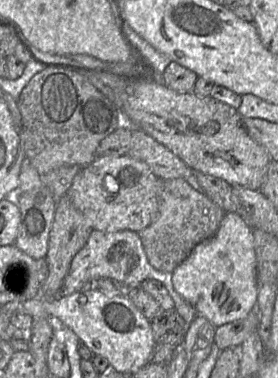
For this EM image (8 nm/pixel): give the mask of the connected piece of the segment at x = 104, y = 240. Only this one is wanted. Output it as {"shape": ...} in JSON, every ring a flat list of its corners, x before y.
{"shape":[[92,229,86,244,76,253,71,261,59,296,92,288,94,282,102,277,115,279,130,288,140,288,141,282,146,279,157,280,165,286,174,301,174,309,187,324,190,325,197,316,195,308,175,291,172,284,172,273,161,272,150,265,140,237,135,231,121,230,116,232,103,232]]}

